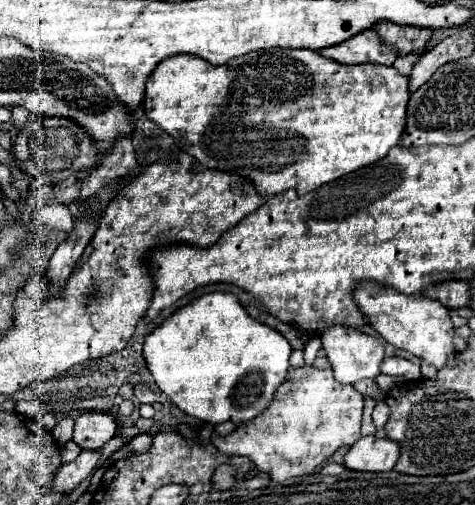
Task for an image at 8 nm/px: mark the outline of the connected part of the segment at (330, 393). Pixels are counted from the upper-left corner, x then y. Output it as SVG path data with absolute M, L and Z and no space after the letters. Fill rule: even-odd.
M292 367L290 369L290 377L286 377L286 381L278 387L278 393L274 395L274 401L264 409L264 413L262 415L258 415L258 417L254 417L254 421L250 421L250 425L240 425L236 431L232 431L230 435L214 435L214 443L218 443L216 447L222 451L222 453L226 453L226 455L244 455L244 457L248 457L250 461L254 461L254 465L258 467L258 471L264 471L264 473L268 473L270 475L270 479L272 481L276 481L276 483L282 483L282 481L286 481L286 479L290 479L290 477L300 477L300 475L310 475L310 473L316 473L322 465L326 465L326 461L328 461L328 457L334 453L334 451L338 451L340 447L352 447L358 439L360 439L360 421L362 421L362 407L364 407L364 397L362 397L362 393L358 393L352 385L342 385L340 381L336 381L334 379L334 375L332 375L332 369L316 369L316 367Z

